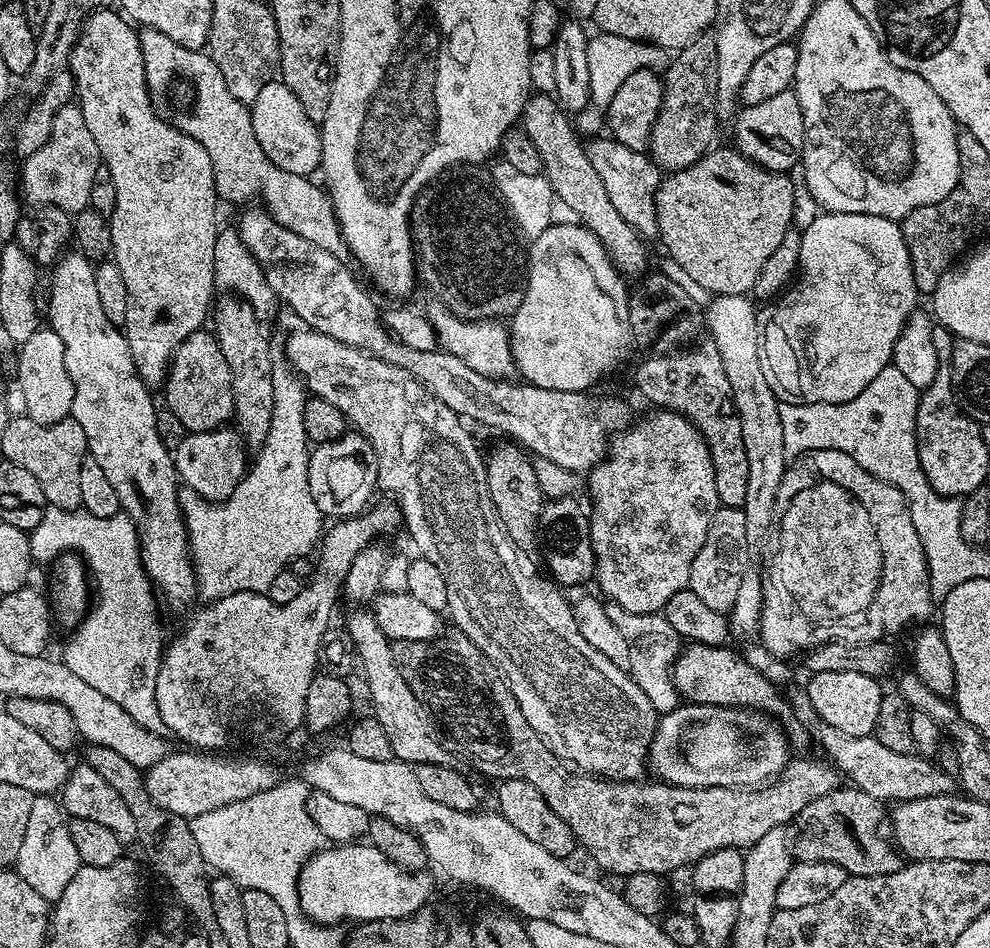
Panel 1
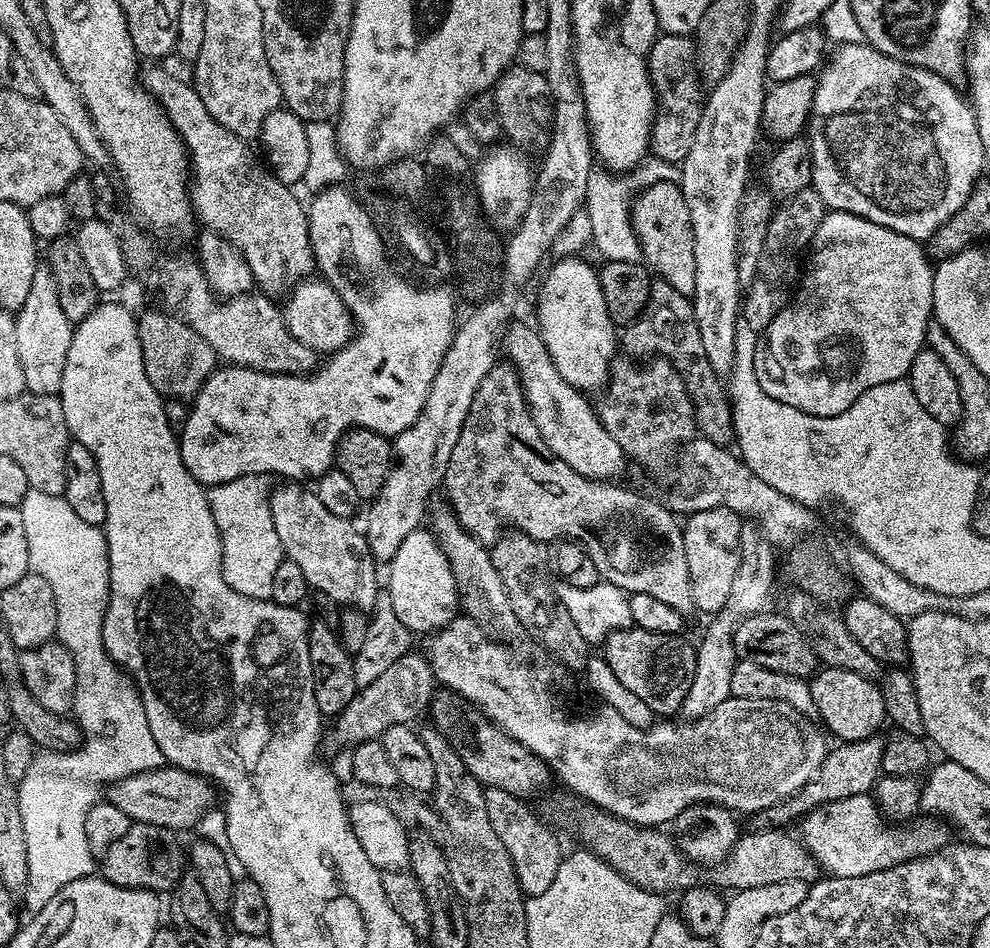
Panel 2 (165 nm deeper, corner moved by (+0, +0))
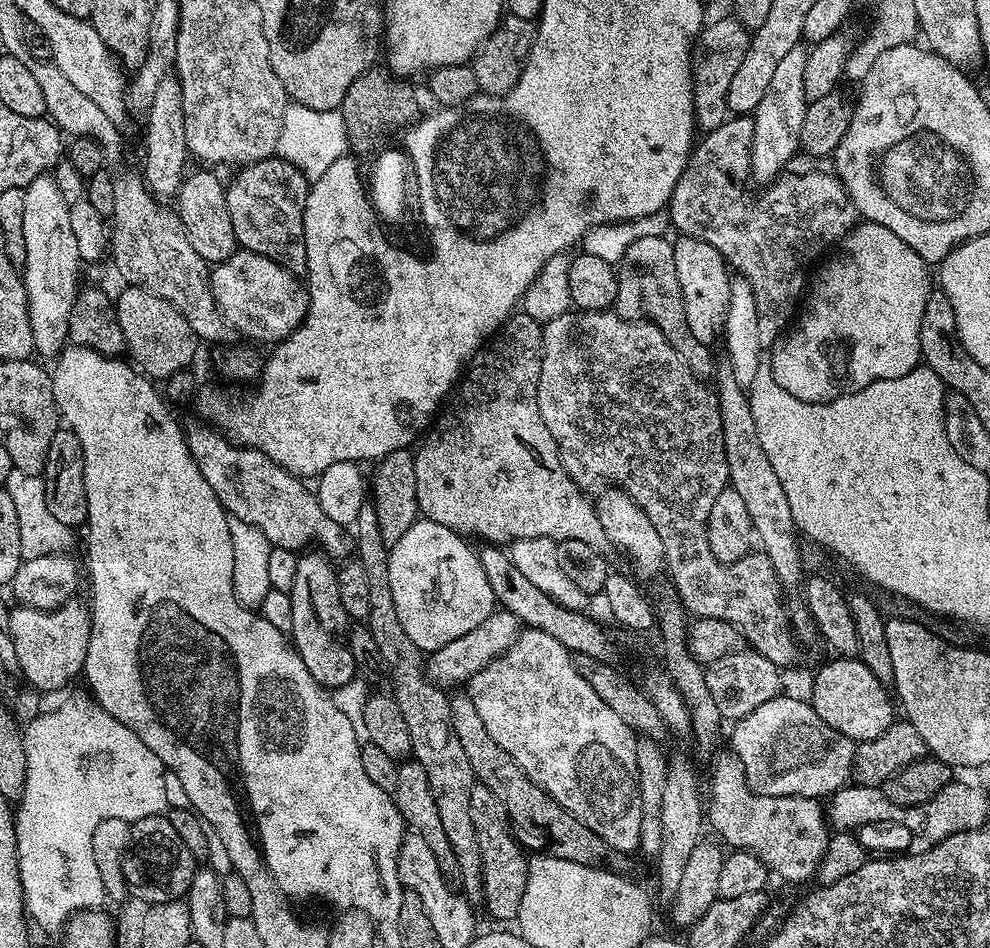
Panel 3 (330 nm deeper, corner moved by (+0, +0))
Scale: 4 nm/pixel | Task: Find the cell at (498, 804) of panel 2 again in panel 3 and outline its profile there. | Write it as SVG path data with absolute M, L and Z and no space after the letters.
M479 783L470 794L470 818L474 818L474 834L478 834L478 850L482 858L483 907L488 907L489 914L496 920L515 921L520 915L522 894L526 894L529 857L512 835L502 802L498 802L498 798L494 798L494 794L490 794L490 790Z

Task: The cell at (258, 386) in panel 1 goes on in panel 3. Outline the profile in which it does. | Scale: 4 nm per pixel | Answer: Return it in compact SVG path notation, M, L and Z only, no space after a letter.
M215 171L196 172L193 176L185 175L180 183L179 191L174 196L174 211L179 216L184 233L190 238L190 246L198 250L200 257L209 265L215 266L224 260L229 260L238 250L236 235L234 234L234 222L230 222L230 210L226 206L226 184L215 176Z

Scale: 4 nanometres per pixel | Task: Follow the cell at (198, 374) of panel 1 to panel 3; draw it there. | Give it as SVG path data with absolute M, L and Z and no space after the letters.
M128 286L123 290L125 292L115 297L114 303L118 326L122 326L124 346L131 363L156 382L167 382L174 374L191 369L198 337L190 322L186 322L186 318L182 318L182 314L174 310L170 302L144 288Z

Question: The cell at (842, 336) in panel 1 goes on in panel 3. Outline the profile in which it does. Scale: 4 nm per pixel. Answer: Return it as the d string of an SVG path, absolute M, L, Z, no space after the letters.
M857 223L843 239L844 249L833 260L825 259L815 269L816 277L814 272L794 327L776 341L770 352L778 386L782 386L786 394L802 398L802 402L825 404L839 396L854 394L879 380L902 378L922 360L922 310L926 310L926 298L934 290L933 281L932 284L928 281L930 266L917 252L910 250L898 234L886 230L881 224Z

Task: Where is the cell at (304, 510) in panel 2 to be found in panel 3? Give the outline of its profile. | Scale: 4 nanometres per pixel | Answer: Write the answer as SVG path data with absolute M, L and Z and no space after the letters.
M195 423L187 425L184 440L188 444L188 449L198 470L202 470L202 478L206 478L206 482L210 482L210 490L214 490L218 502L231 519L250 522L254 526L258 526L258 530L262 530L262 534L266 534L266 538L273 548L285 548L299 553L305 546L316 545L332 558L337 558L336 556L348 558L353 555L354 540L349 533L348 536L344 533L347 532L345 525L326 518L326 513L322 510L315 491L309 485L307 488L304 485L307 483L301 477L294 476L282 466L278 466L270 457L262 454L256 448L242 448L240 445L232 443L228 437L223 436L221 432L217 432L207 423Z

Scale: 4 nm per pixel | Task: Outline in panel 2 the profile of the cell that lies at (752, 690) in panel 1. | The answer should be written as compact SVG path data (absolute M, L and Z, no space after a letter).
M635 626L631 628L623 628L614 634L610 634L608 639L602 645L602 657L614 670L614 674L618 677L618 681L622 682L632 694L642 698L647 706L650 706L657 717L676 716L679 713L682 702L688 694L688 682L690 679L689 669L680 665L680 652L684 652L688 648L688 644L679 635L671 636L670 634L654 634L650 630L642 630Z

